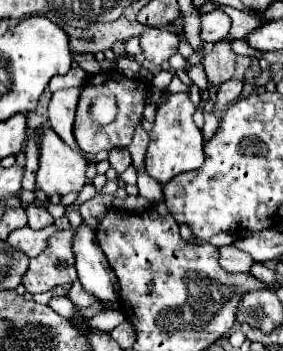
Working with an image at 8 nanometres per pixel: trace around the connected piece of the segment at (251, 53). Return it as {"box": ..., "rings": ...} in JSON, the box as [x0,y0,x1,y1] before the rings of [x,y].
{"box":[231,39,261,57],"rings":[[[233,39],[231,47],[233,47],[233,51],[235,51],[237,55],[245,55],[245,57],[261,57],[261,53],[255,51],[255,49],[251,49],[251,47],[247,45],[247,41],[243,41],[243,39]]]}

